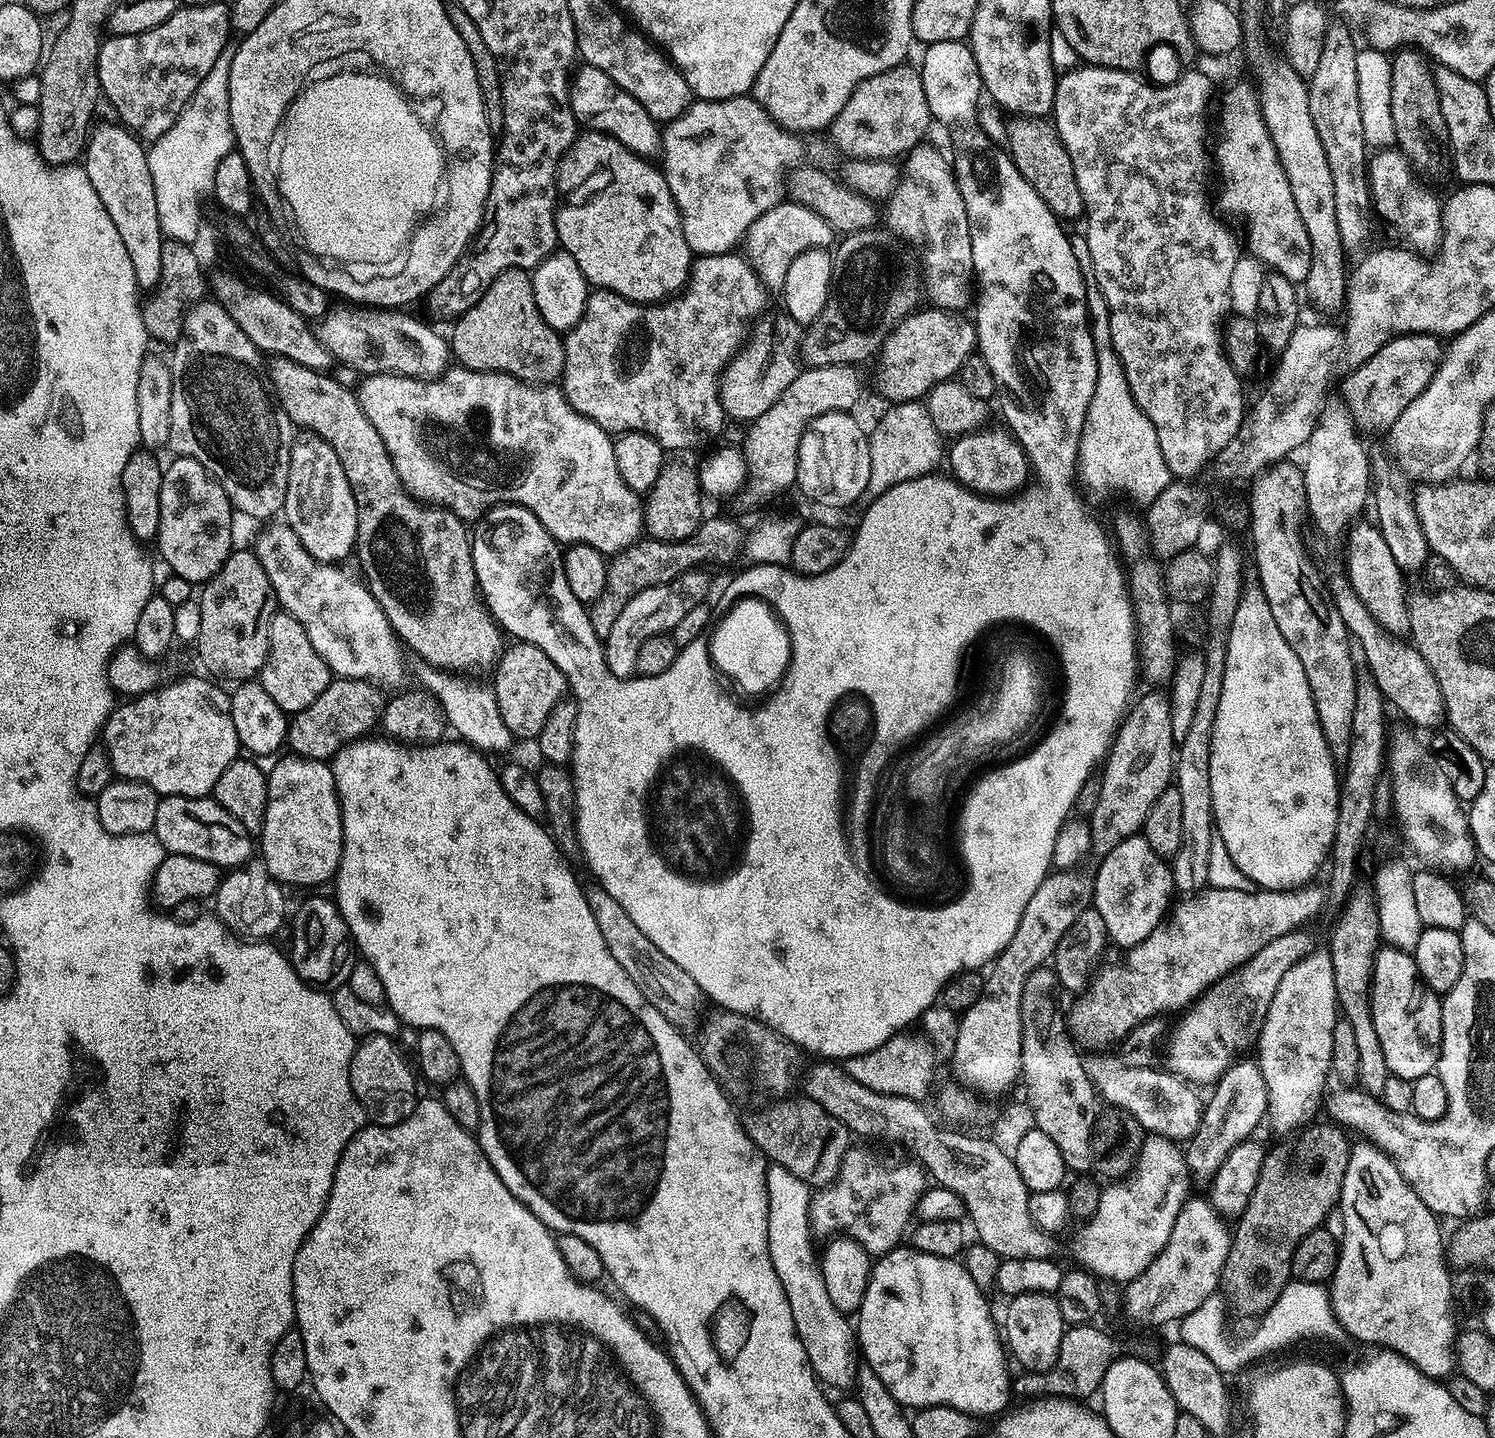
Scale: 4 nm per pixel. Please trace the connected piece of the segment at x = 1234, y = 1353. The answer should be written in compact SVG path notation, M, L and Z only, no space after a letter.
M1295 1278L1289 1280L1278 1302L1274 1302L1274 1306L1270 1306L1270 1310L1259 1317L1260 1325L1249 1336L1242 1337L1233 1348L1224 1333L1224 1304L1226 1306L1223 1295L1206 1298L1198 1310L1179 1321L1178 1328L1179 1339L1183 1343L1194 1346L1194 1350L1202 1350L1202 1354L1206 1354L1206 1358L1210 1358L1210 1362L1214 1362L1214 1366L1218 1366L1218 1370L1225 1374L1236 1372L1243 1364L1248 1364L1267 1352L1276 1352L1295 1340L1340 1340L1346 1336L1332 1309L1329 1289L1324 1284L1311 1284Z

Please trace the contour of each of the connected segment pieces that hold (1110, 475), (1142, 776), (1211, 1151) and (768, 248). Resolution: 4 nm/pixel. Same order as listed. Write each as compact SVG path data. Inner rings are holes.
M1095 282L1087 285L1086 298L1098 378L1092 386L1090 410L1086 410L1086 422L1080 435L1078 476L1092 488L1118 488L1142 506L1149 506L1166 490L1174 477L1166 466L1166 458L1162 458L1156 427L1130 394L1130 386L1110 338L1108 304Z
M1167 691L1148 692L1129 707L1102 765L1101 794L1090 817L1092 852L1114 850L1118 842L1137 835L1150 814L1150 806L1174 780L1174 741L1170 726L1170 698Z
M1255 1060L1233 1061L1215 1084L1210 1100L1203 1105L1203 1116L1198 1130L1187 1141L1184 1153L1189 1175L1193 1179L1209 1181L1215 1176L1222 1162L1234 1146L1249 1139L1258 1124L1263 1122L1268 1110L1268 1091L1259 1063Z
M781 202L766 210L766 214L762 214L758 222L750 226L742 241L742 252L765 288L780 290L783 289L786 274L790 271L790 262L794 262L794 258L815 248L827 249L833 243L832 239L834 240L832 227L827 220L814 214L814 210L795 202Z

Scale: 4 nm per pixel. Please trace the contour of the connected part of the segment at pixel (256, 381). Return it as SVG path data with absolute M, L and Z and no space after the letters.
M201 302L193 305L184 313L184 334L171 349L171 352L173 351L172 356L170 355L172 401L170 402L170 438L168 439L167 447L169 449L173 448L173 453L176 456L193 456L198 462L202 462L202 466L206 466L209 474L220 483L222 490L226 490L228 501L230 501L237 513L245 512L246 515L253 516L256 520L268 522L275 517L272 516L275 512L276 515L283 513L284 499L286 498L286 482L290 478L291 450L293 445L296 444L298 436L294 431L292 419L282 415L282 409L272 391L272 379L268 377L265 353L257 350L254 342L250 342L250 338L246 338L246 334L242 334L238 322L234 322L234 318L230 318L230 314L224 307L218 302L208 303Z

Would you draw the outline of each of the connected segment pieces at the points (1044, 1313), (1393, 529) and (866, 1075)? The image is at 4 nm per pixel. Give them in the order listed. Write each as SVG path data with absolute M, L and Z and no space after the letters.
M1047 1292L1019 1293L1011 1297L1007 1303L1008 1309L1004 1312L1004 1324L1002 1320L1002 1340L1010 1353L1011 1359L1013 1356L1021 1364L1019 1366L1021 1369L1038 1373L1049 1372L1058 1361L1059 1347L1066 1331L1062 1310L1058 1310L1058 1302L1055 1295Z
M1391 459L1380 460L1377 464L1375 461L1370 469L1374 477L1370 500L1372 504L1376 503L1374 523L1380 529L1382 538L1386 538L1386 546L1390 546L1390 554L1394 554L1394 562L1398 562L1402 570L1416 570L1430 560L1430 549L1416 513L1413 489L1411 487L1408 489L1409 477L1405 475L1400 465Z
M897 1034L887 1039L882 1046L866 1054L850 1056L842 1066L856 1082L878 1093L888 1096L910 1098L923 1101L926 1099L934 1078L933 1051L925 1041L918 1041L909 1034Z

